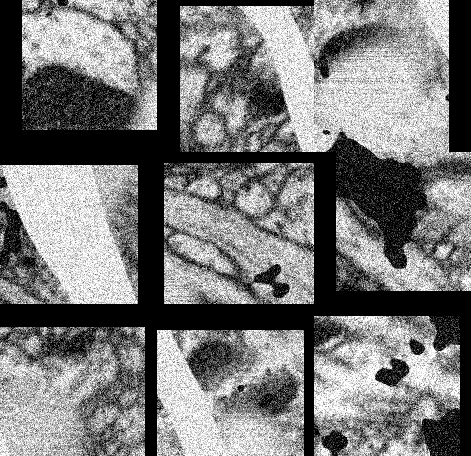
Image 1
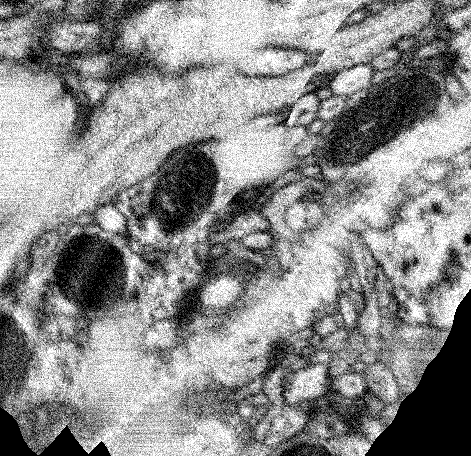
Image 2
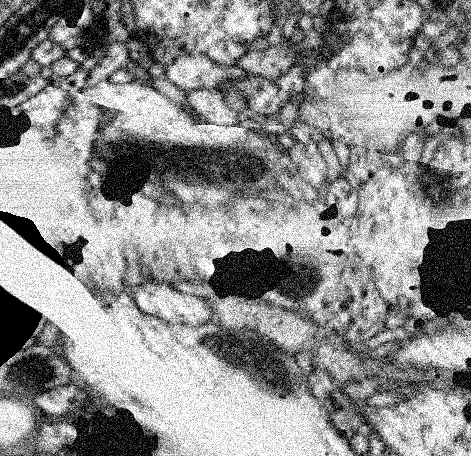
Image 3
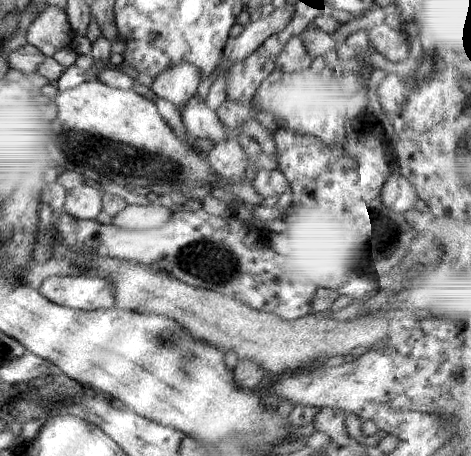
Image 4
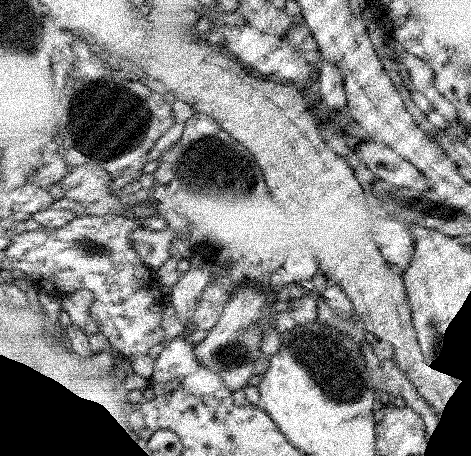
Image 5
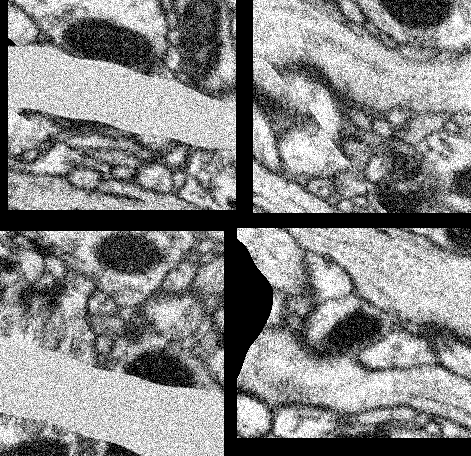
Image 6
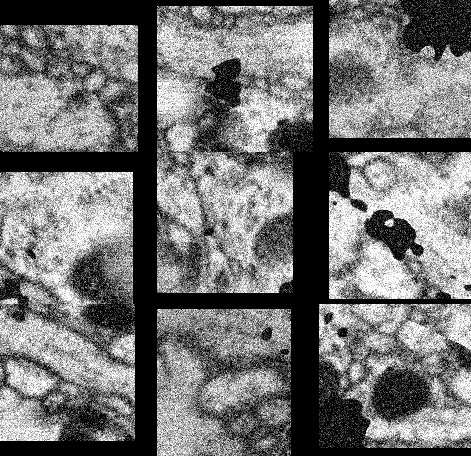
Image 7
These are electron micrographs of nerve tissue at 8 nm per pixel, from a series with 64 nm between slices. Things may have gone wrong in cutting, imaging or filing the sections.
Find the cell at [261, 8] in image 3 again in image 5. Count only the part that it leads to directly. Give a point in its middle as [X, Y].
[224, 438]

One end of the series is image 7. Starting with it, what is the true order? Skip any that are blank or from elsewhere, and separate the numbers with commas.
7, 6, 5, 1, 2, 4, 3

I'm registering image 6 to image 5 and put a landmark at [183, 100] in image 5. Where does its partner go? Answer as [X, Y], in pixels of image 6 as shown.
[358, 22]

